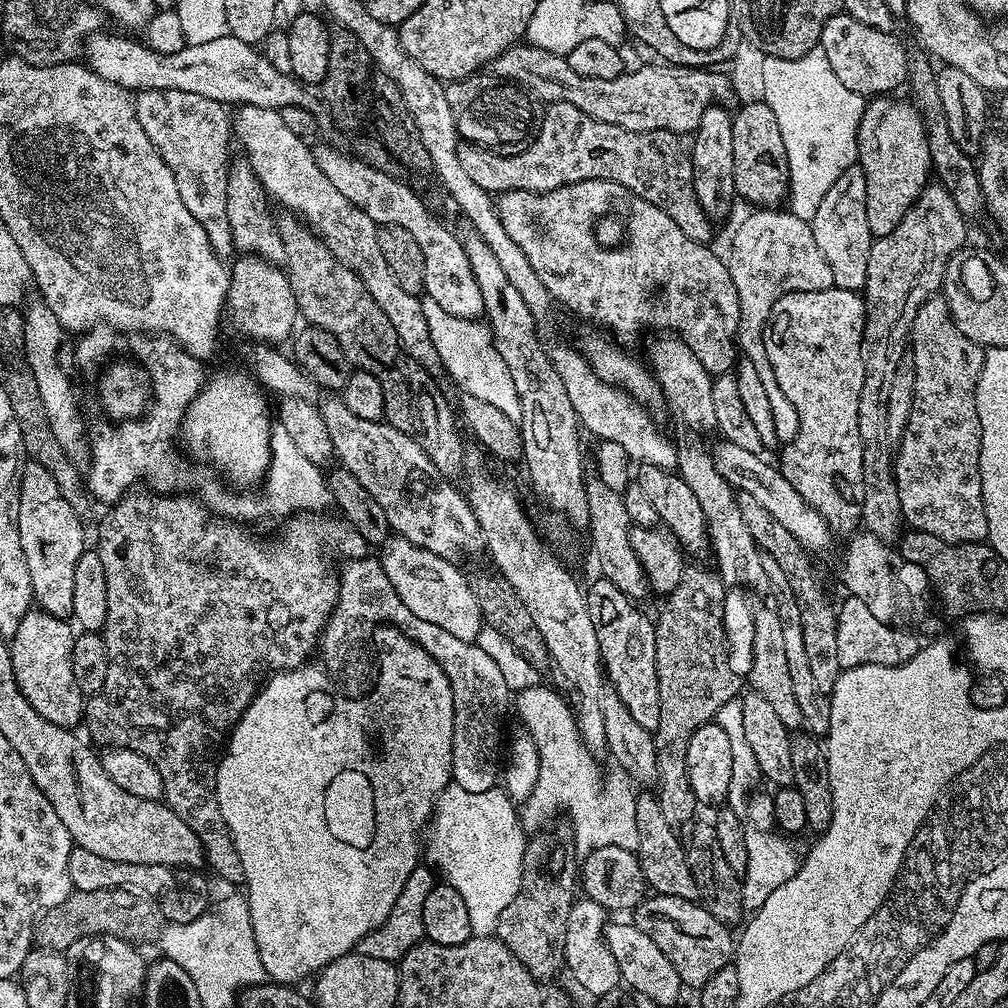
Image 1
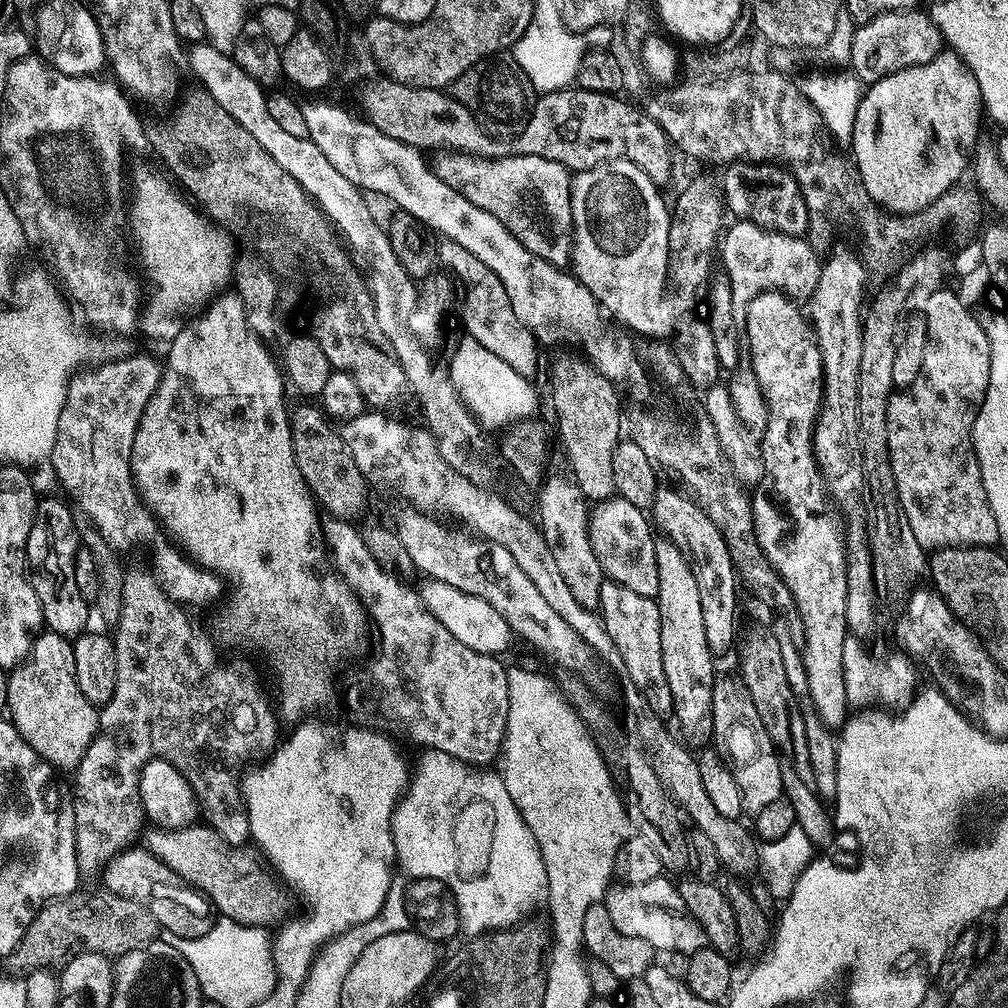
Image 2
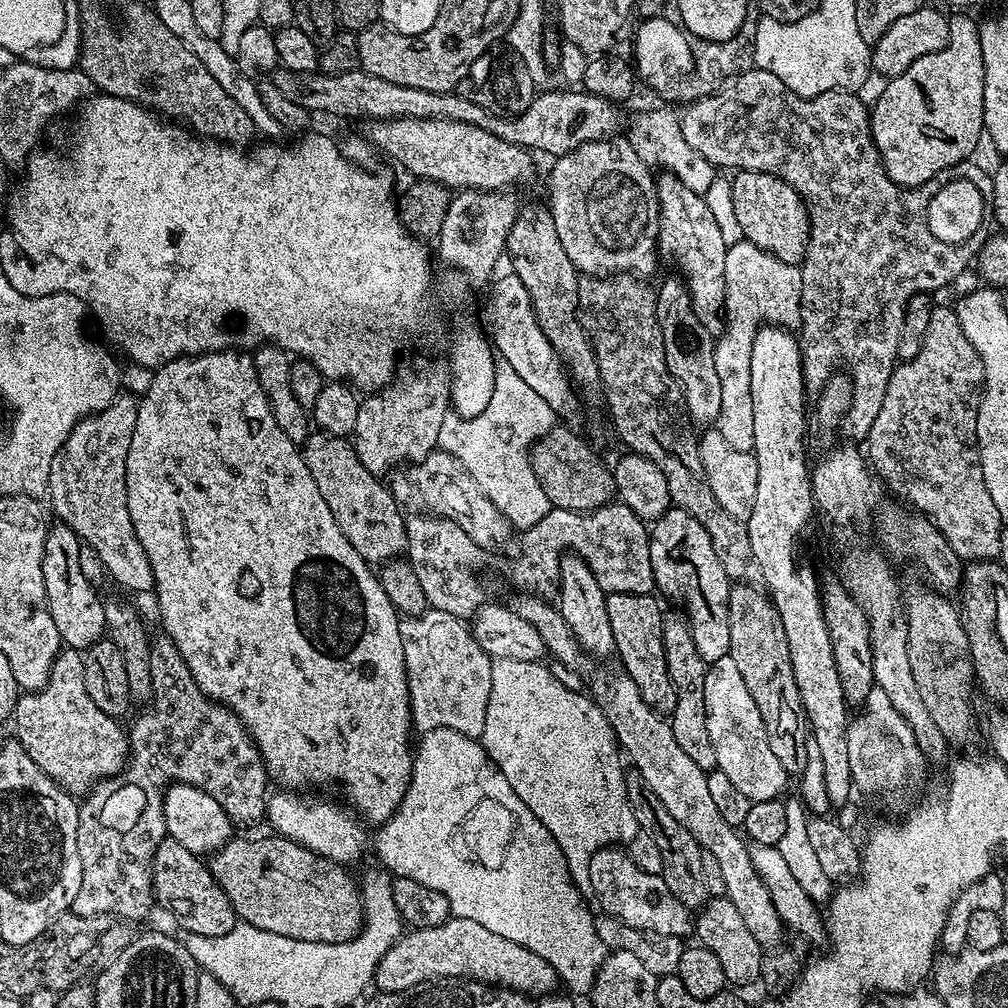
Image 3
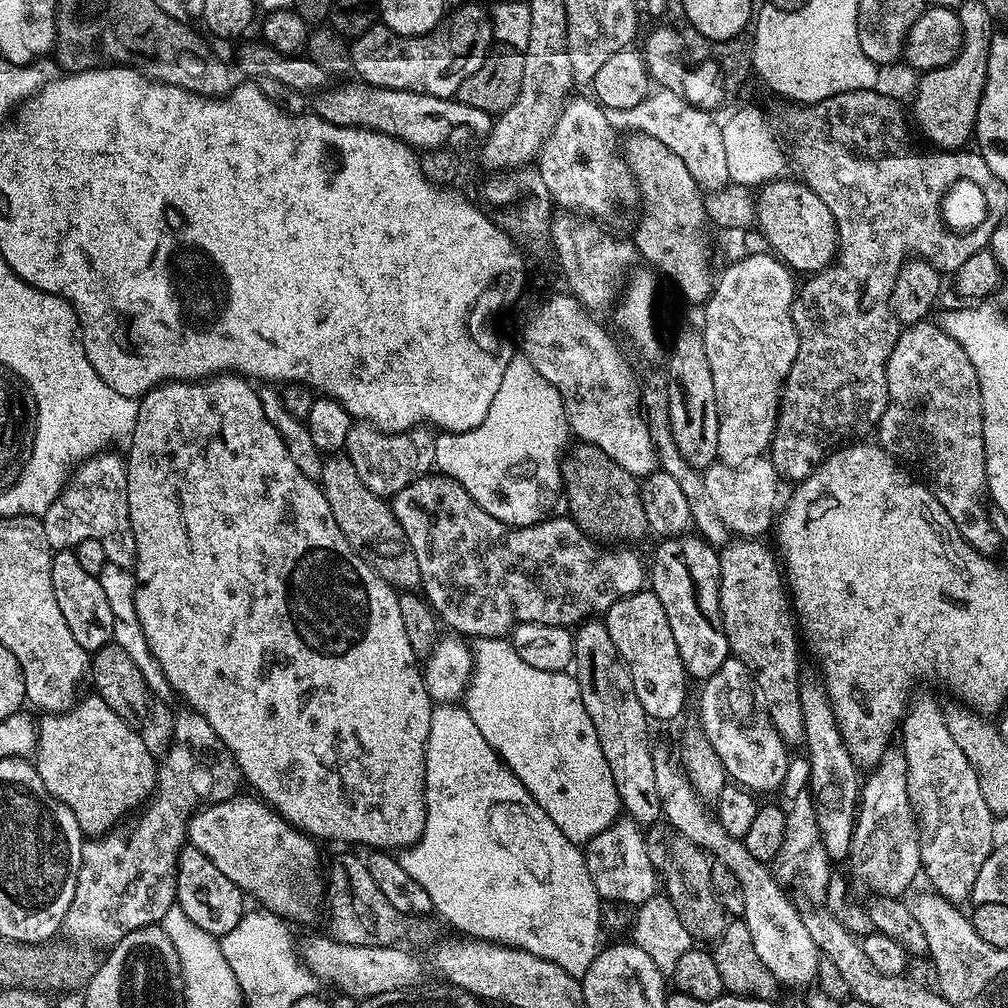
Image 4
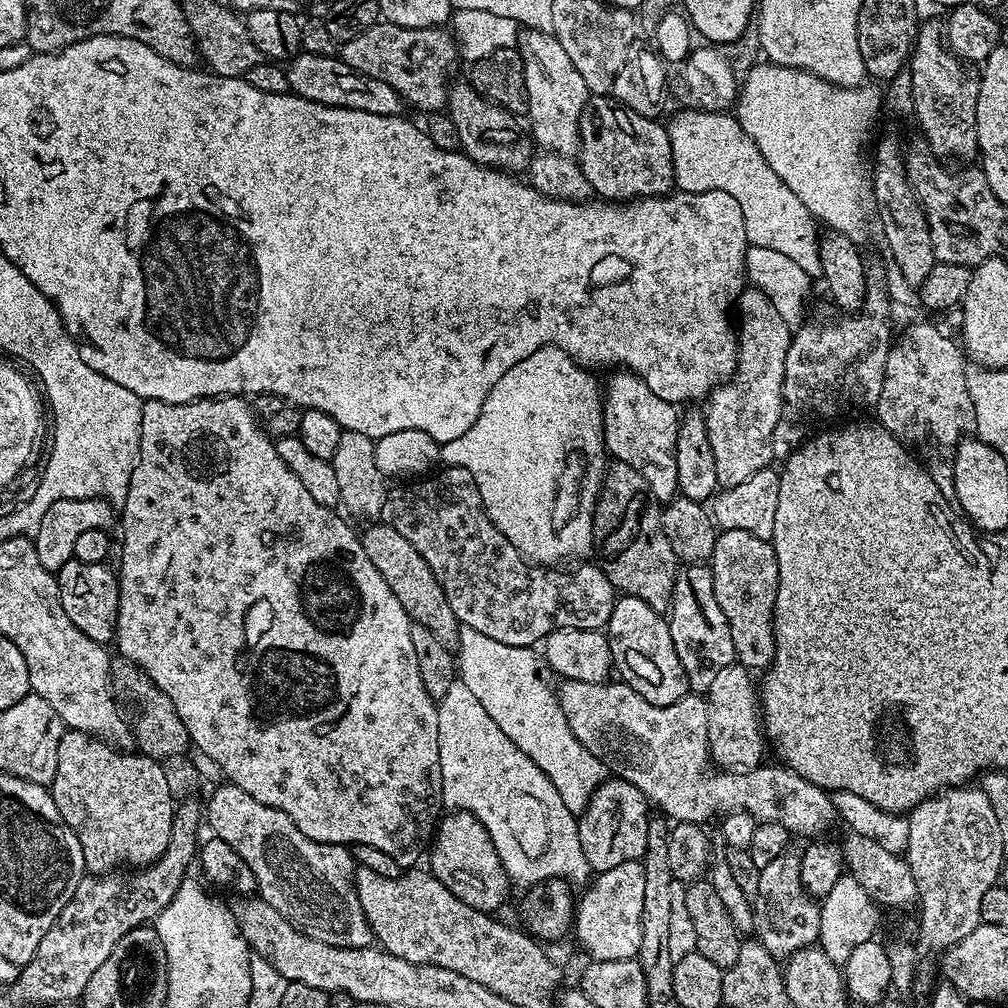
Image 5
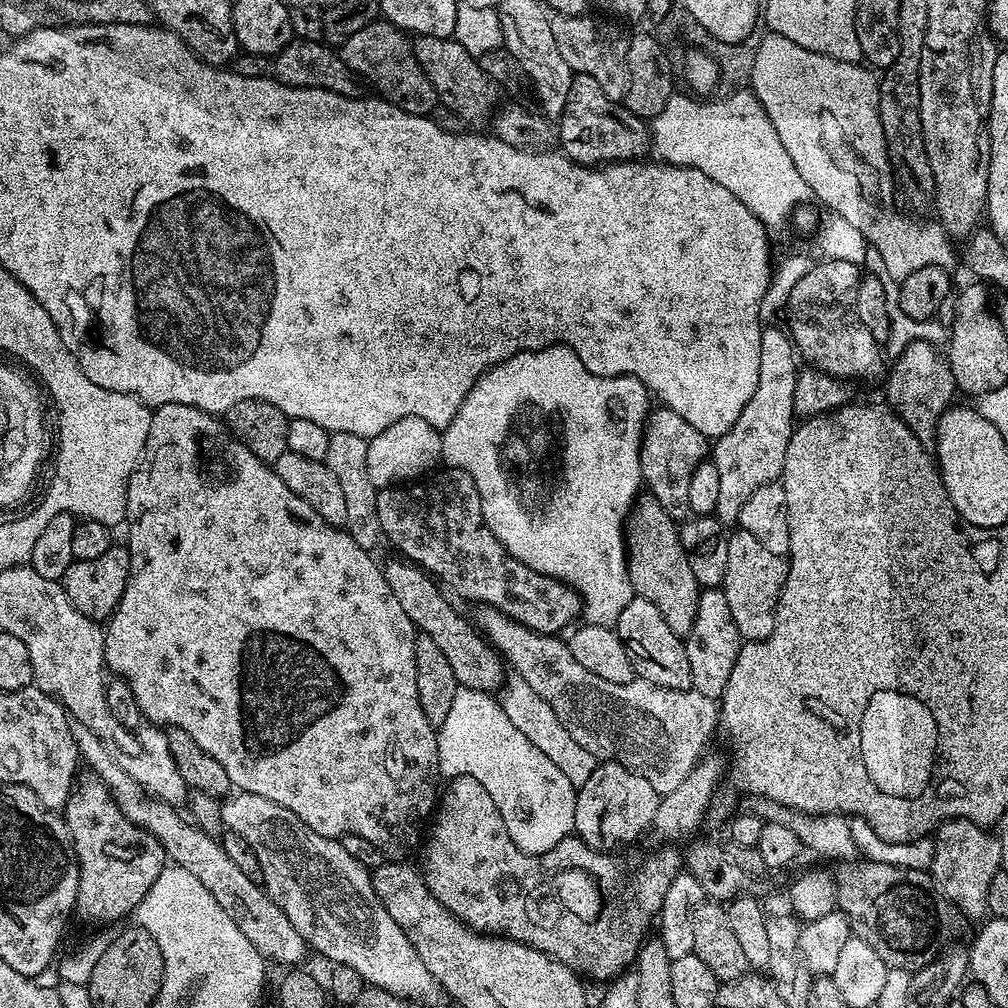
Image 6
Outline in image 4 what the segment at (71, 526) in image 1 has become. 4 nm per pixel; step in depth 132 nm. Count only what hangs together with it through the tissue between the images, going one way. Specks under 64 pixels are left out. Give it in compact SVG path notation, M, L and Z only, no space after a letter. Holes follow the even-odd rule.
M60 550L53 555L50 582L54 586L54 598L62 609L62 618L66 618L66 626L70 626L70 634L74 634L74 642L78 642L78 646L91 654L113 643L114 617L110 612L109 599L99 585L98 576L89 574L79 564L75 551Z

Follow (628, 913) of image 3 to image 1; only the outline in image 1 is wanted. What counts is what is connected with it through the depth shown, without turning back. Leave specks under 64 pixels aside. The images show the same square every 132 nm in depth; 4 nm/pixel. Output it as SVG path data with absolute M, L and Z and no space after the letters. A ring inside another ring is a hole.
M652 894L635 908L634 923L642 934L654 938L658 950L662 950L674 970L678 970L681 985L688 987L689 984L692 990L701 988L718 970L729 967L733 959L734 936L728 933L729 927L718 922L700 902Z

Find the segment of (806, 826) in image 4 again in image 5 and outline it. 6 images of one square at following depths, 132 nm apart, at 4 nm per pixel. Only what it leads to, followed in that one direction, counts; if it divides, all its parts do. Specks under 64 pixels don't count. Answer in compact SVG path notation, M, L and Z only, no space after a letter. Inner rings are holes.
M785 854L760 869L758 892L754 897L755 935L775 958L787 958L803 948L813 947L820 938L820 906L802 886L800 857Z

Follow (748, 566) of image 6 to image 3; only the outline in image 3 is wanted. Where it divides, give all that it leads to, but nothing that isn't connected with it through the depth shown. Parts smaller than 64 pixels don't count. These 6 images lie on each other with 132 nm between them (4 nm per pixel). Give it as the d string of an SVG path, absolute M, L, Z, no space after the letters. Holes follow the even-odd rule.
M743 582L733 583L729 587L728 617L730 618L728 654L734 658L735 665L742 674L742 682L746 682L746 690L750 690L754 706L758 706L758 714L762 714L762 726L766 726L770 750L774 750L778 762L782 762L789 777L799 778L802 770L806 770L806 742L810 738L810 725L806 710L802 706L802 698L798 694L798 682L794 682L794 666L790 662L790 646L786 646L786 630L782 630L782 618L778 618L778 610L772 605L772 597L763 587Z

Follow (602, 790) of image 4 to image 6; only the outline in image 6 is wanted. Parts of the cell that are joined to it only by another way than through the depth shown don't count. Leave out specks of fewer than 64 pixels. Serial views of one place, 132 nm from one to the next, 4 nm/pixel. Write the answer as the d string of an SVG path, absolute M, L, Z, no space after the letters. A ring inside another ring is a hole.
M515 674L509 677L498 696L502 710L506 710L506 718L510 718L510 722L514 722L514 726L518 726L518 730L522 730L522 734L526 734L526 738L530 738L530 742L534 742L534 746L538 746L538 750L542 750L542 754L566 774L566 778L570 778L576 789L581 788L590 774L594 774L598 763L596 756L590 754L590 750L582 750L582 746L570 738L570 730L558 722L558 714L554 714L554 710L522 677Z

